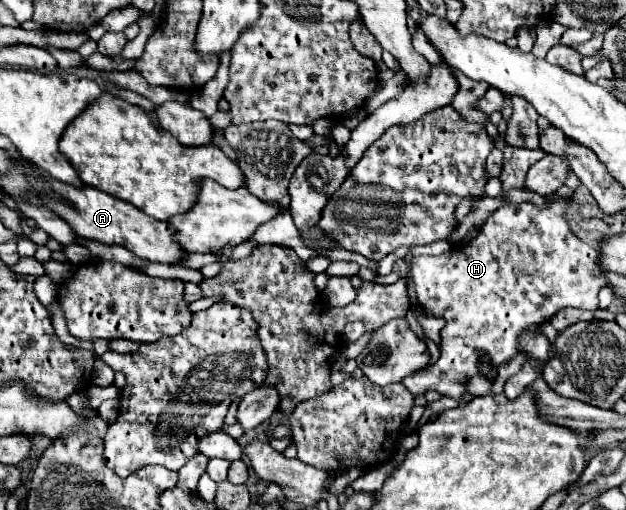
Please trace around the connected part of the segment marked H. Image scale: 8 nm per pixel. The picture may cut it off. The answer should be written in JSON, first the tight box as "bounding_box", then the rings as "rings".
{"bounding_box":[403,198,605,400],"rings":[[[571,198],[545,200],[545,208],[505,202],[485,220],[475,238],[439,256],[413,256],[411,278],[421,310],[445,320],[439,360],[403,378],[403,386],[413,396],[437,390],[461,400],[469,378],[479,374],[479,358],[489,356],[497,370],[519,354],[523,330],[549,322],[565,306],[599,308],[597,292],[605,286],[599,252],[571,234],[567,220]]]}

